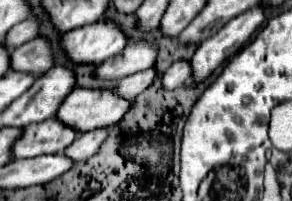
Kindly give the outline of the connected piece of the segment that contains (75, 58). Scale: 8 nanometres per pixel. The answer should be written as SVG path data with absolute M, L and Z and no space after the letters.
M100 19L64 33L60 47L72 65L100 65L126 47L126 35L112 21Z

